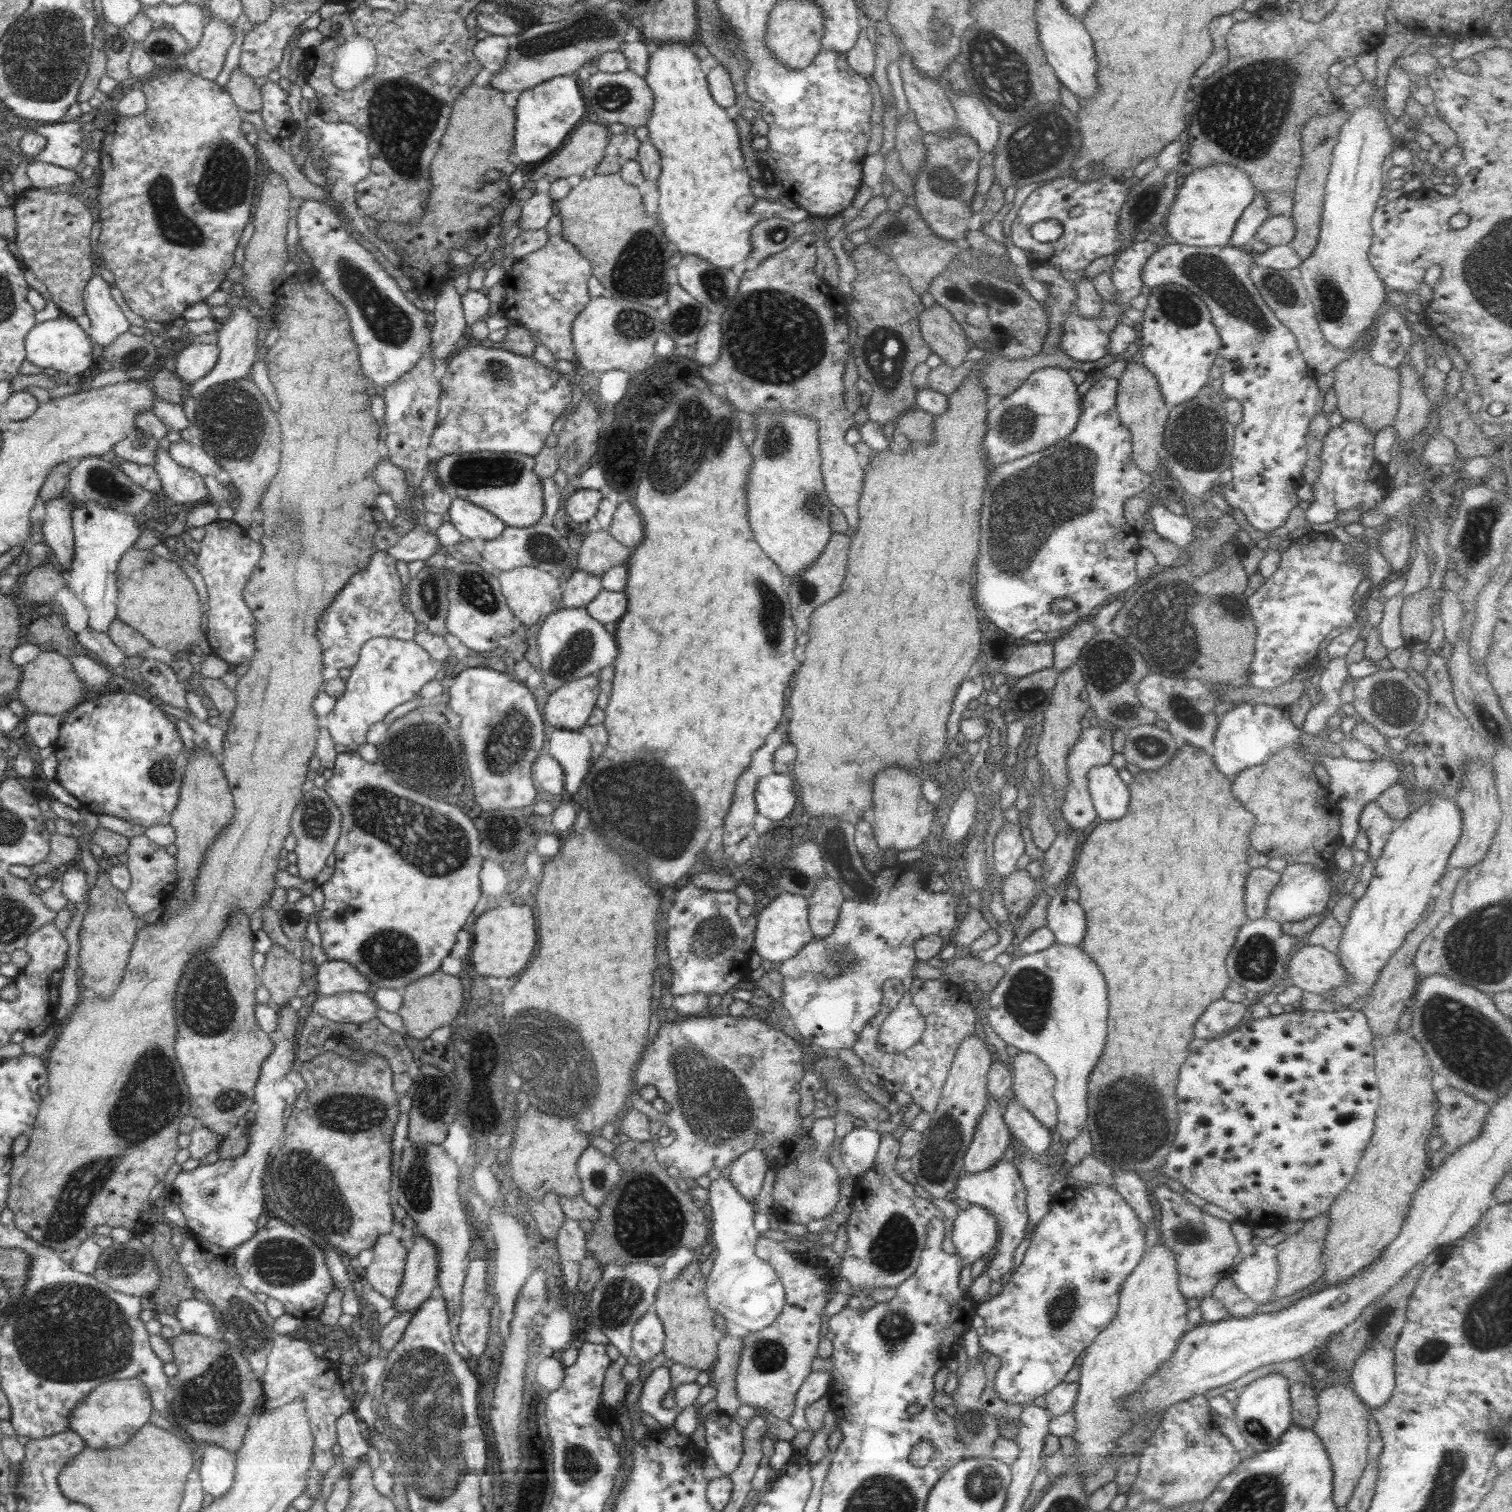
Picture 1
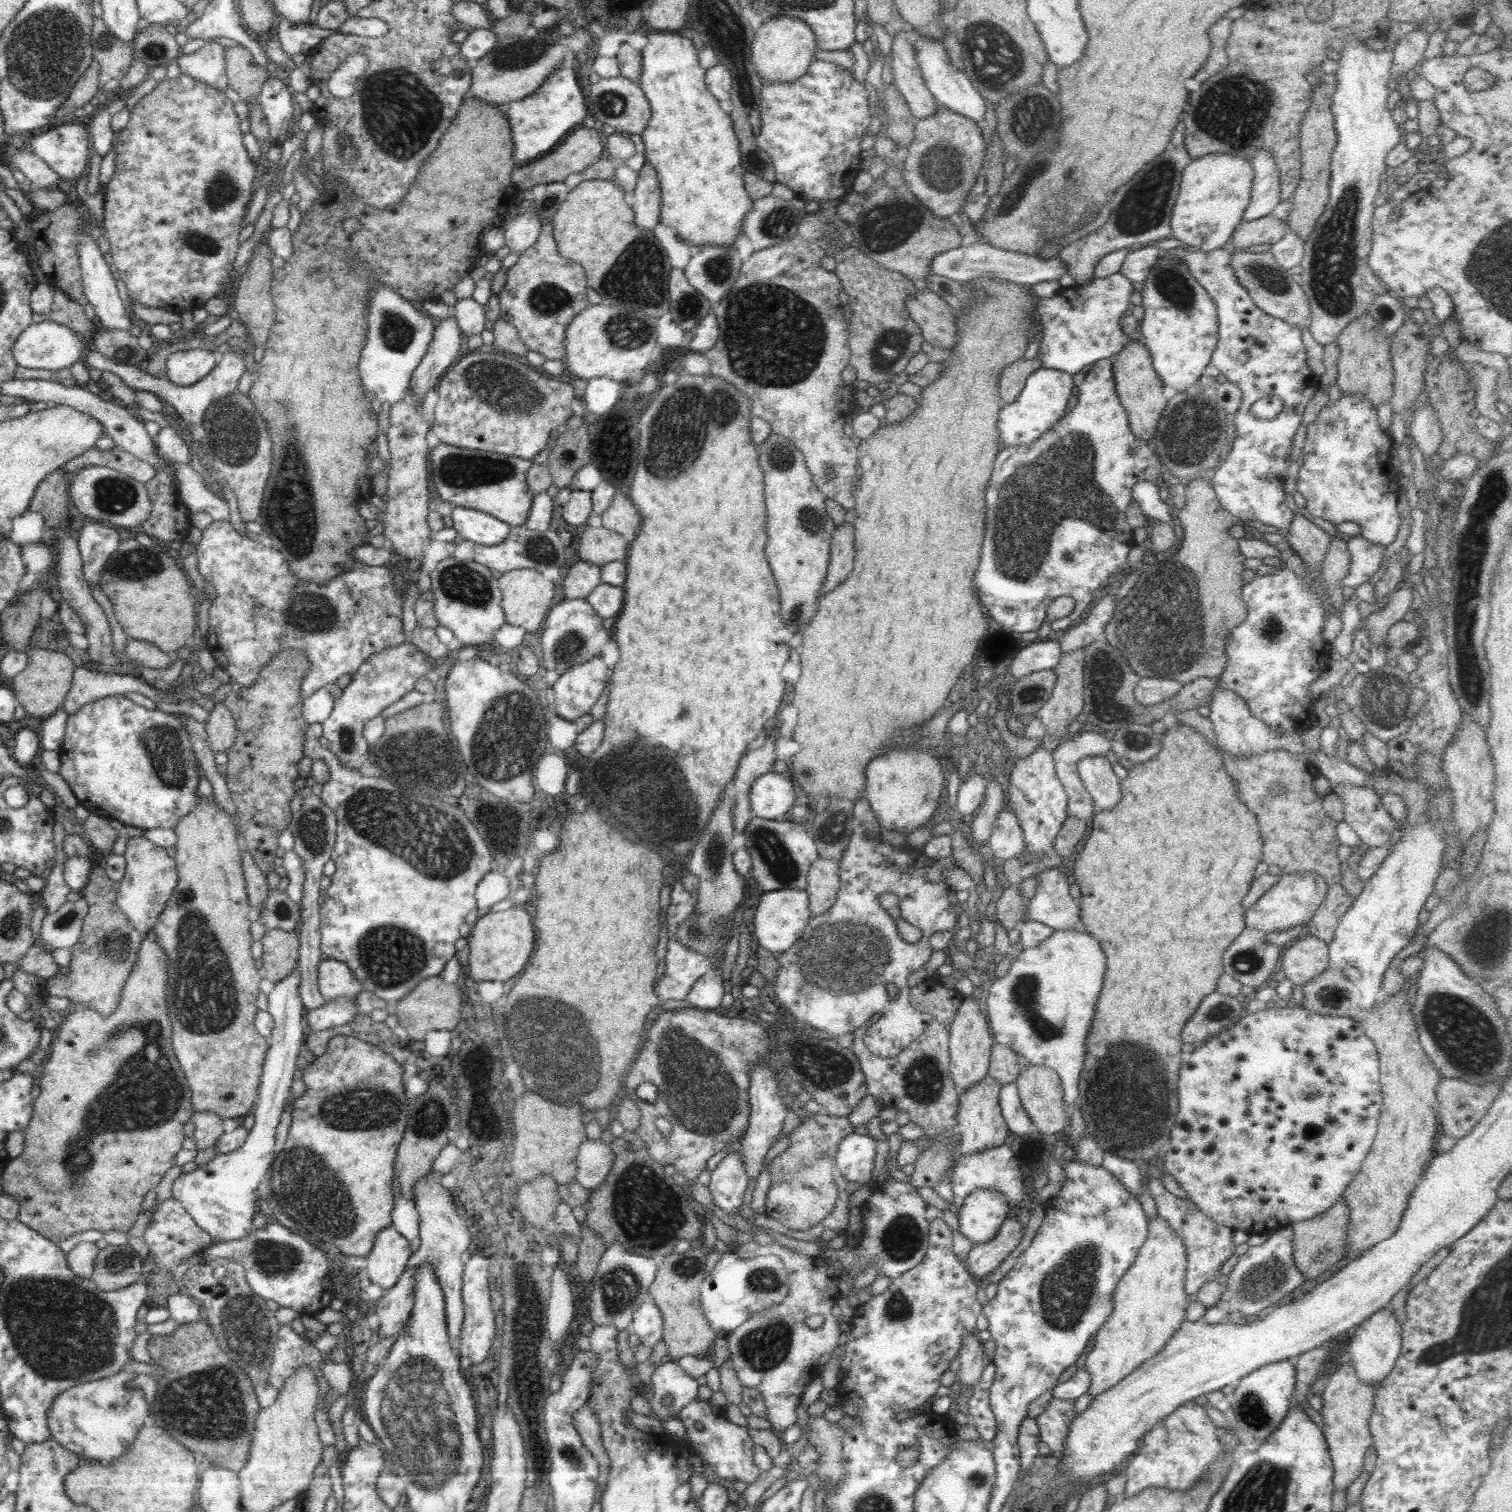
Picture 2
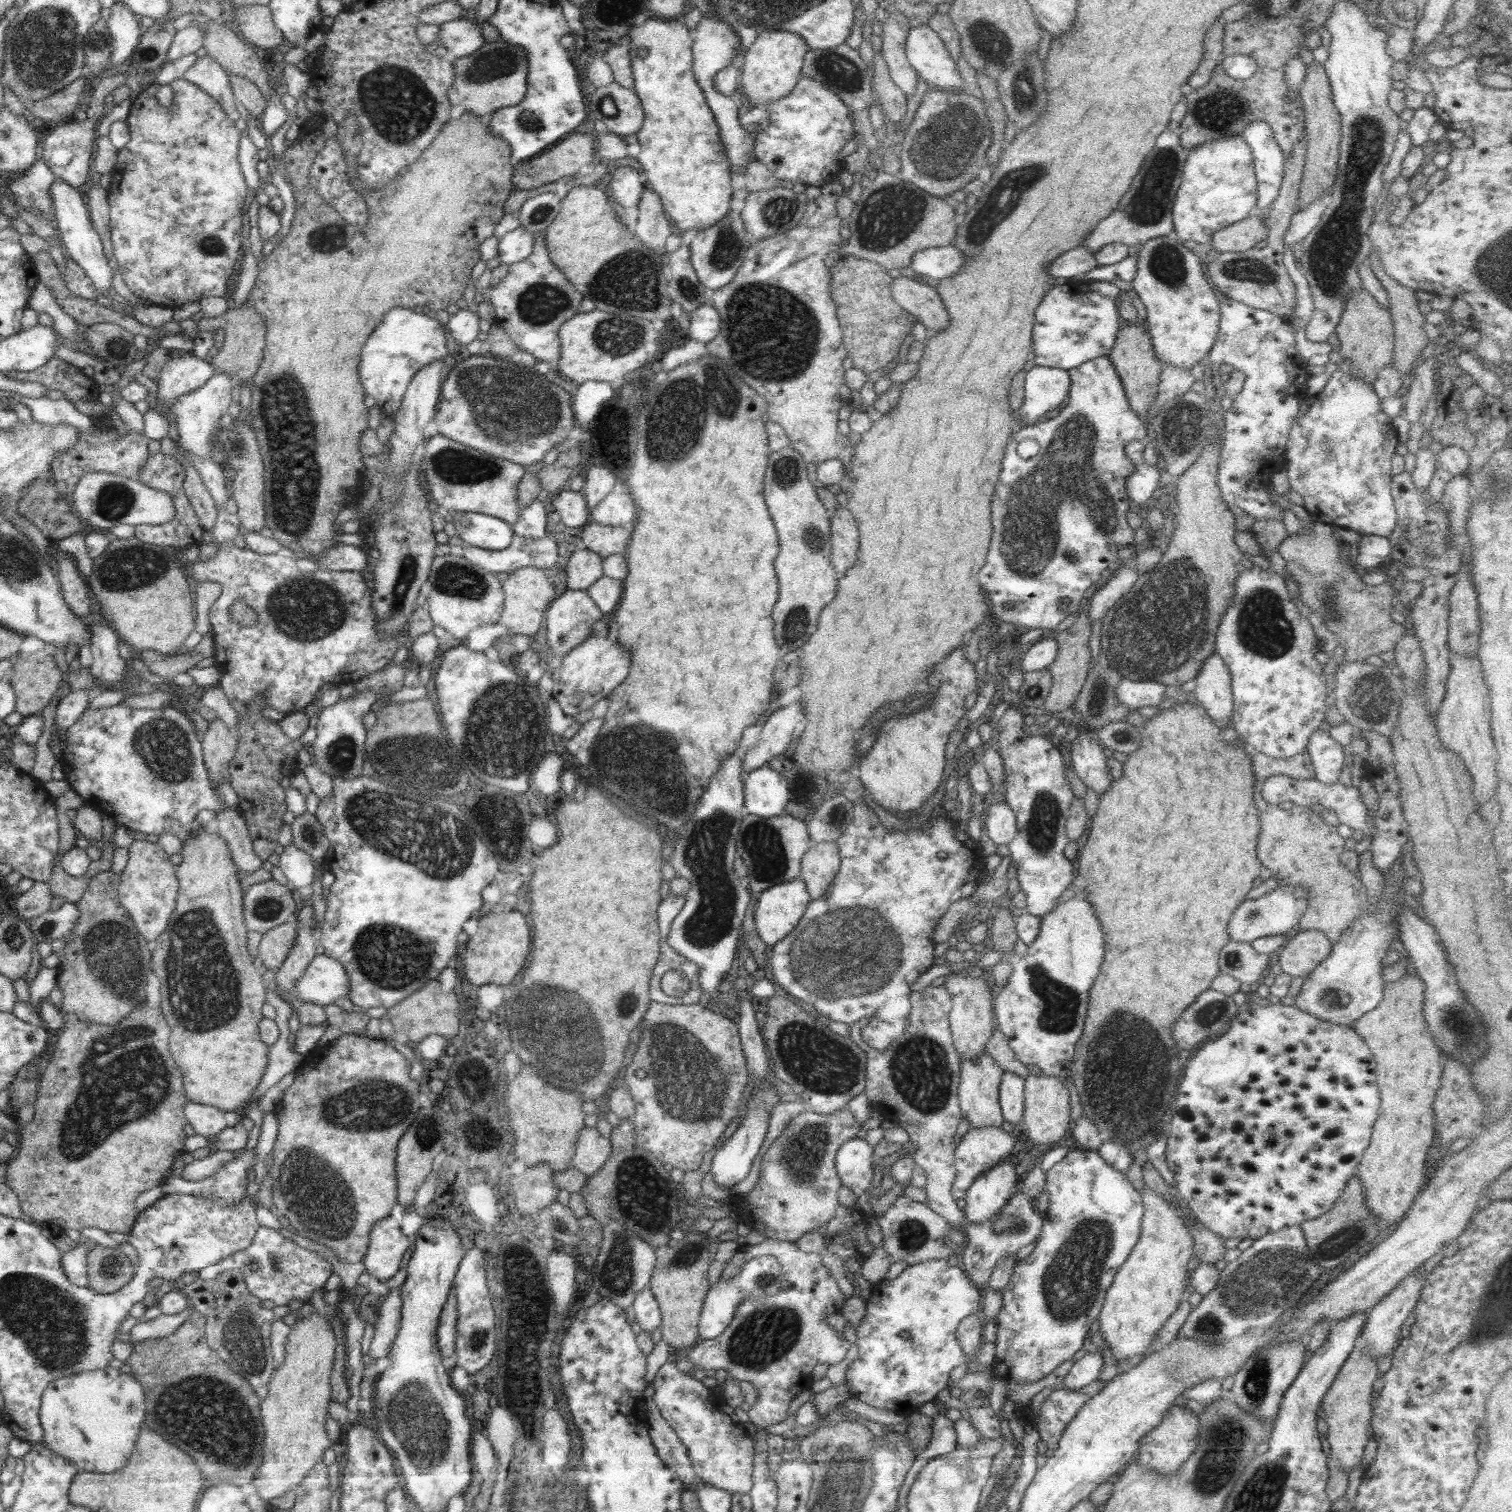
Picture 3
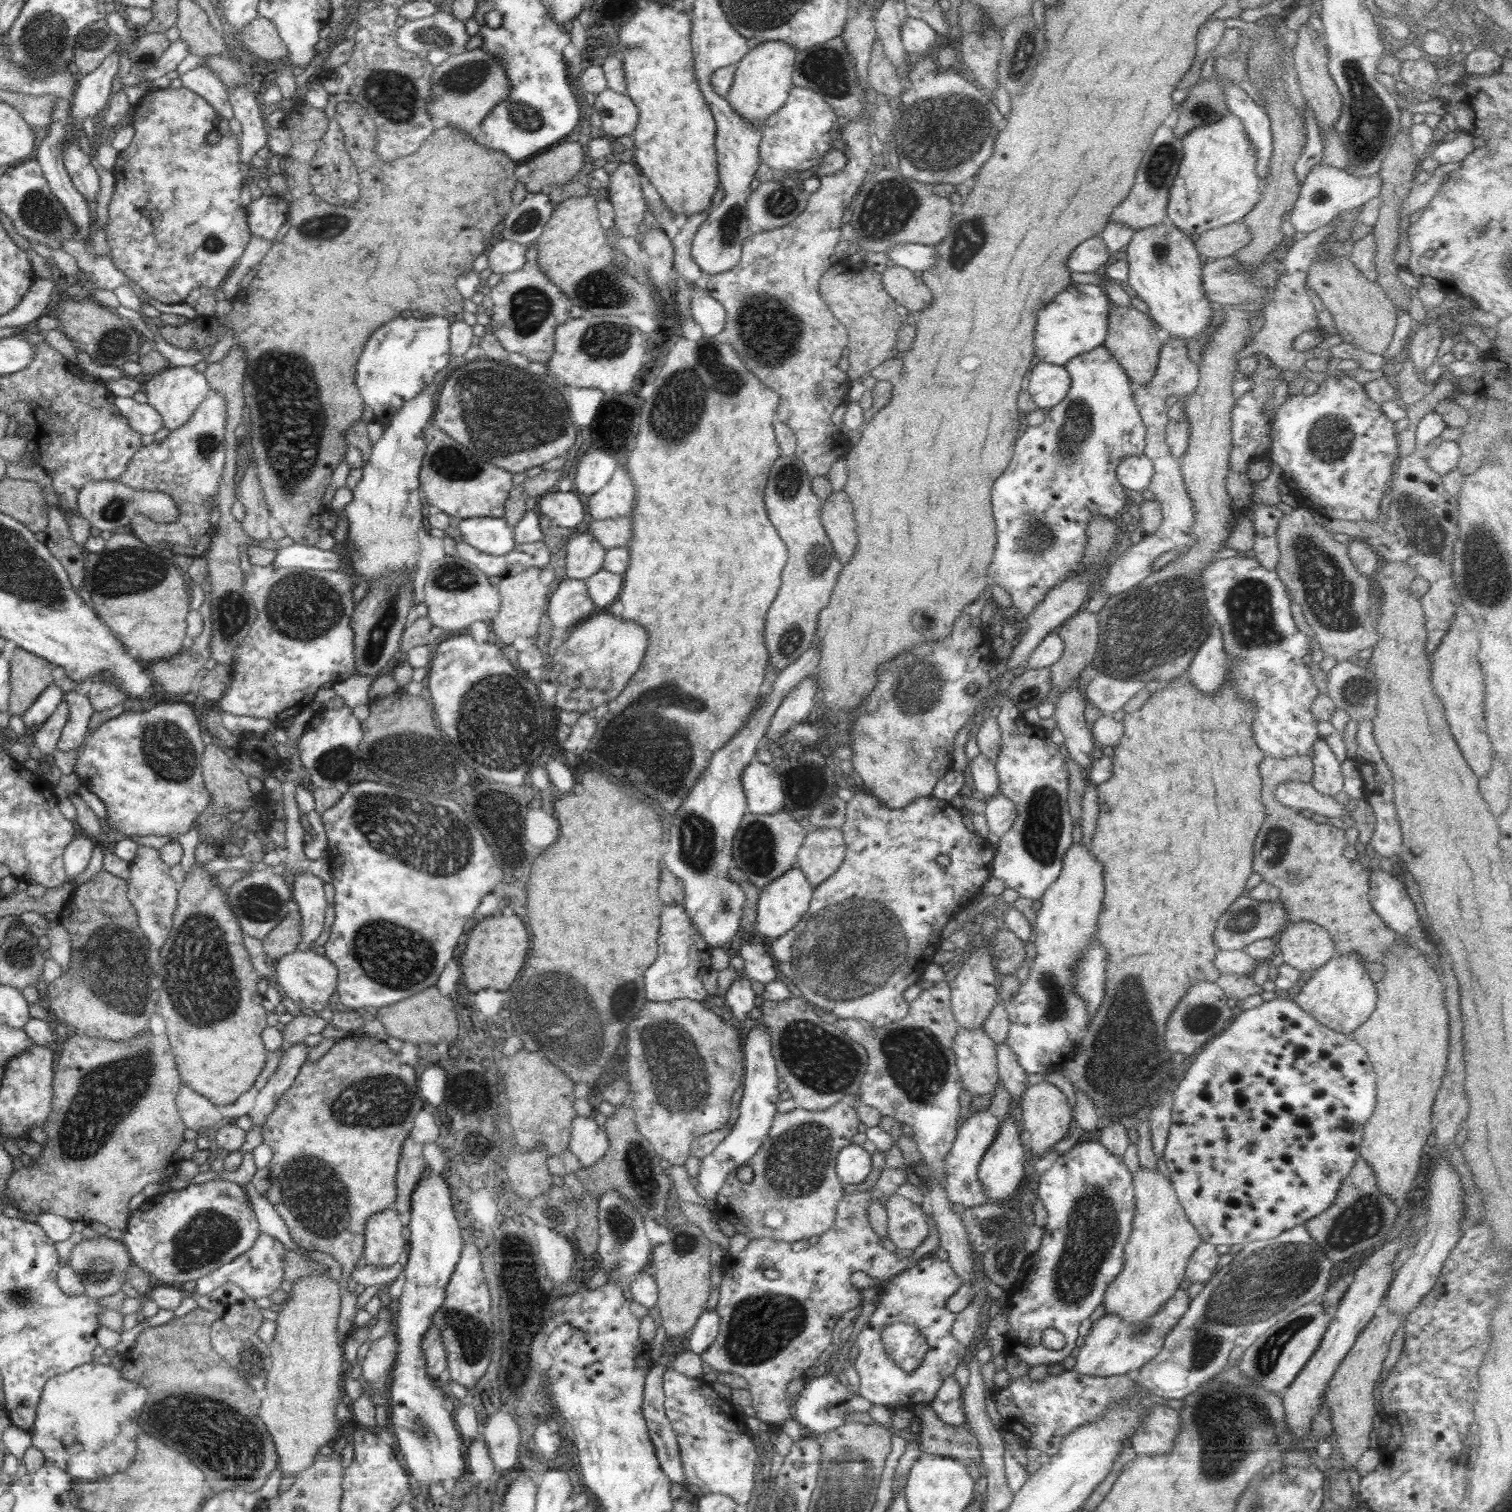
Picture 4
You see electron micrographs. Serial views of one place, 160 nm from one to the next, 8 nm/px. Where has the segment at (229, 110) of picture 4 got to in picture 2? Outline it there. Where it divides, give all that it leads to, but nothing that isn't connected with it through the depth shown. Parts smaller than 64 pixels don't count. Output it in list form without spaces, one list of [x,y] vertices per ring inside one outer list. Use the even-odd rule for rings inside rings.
[[[215,39],[207,40],[194,54],[180,54],[175,62],[182,74],[225,91],[229,86],[225,69],[226,48],[217,44]]]

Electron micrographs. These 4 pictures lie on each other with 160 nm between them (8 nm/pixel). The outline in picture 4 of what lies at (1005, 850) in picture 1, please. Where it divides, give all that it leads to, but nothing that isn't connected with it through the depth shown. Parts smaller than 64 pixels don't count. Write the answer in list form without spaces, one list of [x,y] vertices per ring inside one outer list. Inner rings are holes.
[[[999,793],[989,799],[984,799],[980,811],[987,820],[990,832],[1000,839],[1012,828],[1017,816],[1012,800]]]

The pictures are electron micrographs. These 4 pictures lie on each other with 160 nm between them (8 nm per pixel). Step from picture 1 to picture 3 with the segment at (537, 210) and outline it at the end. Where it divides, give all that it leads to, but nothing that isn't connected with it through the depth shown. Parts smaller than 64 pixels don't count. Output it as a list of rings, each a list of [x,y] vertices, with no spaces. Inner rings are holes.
[[[523,226],[506,233],[499,239],[498,258],[508,265],[524,260],[532,254],[535,237],[531,232],[526,232]]]

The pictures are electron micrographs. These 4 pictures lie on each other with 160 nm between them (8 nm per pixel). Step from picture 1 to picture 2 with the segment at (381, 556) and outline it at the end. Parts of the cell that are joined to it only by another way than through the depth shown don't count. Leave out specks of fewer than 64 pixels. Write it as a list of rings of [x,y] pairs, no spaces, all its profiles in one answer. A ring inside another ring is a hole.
[[[215,520],[208,528],[203,528],[195,553],[199,573],[216,589],[209,609],[210,627],[205,635],[207,649],[217,666],[228,672],[230,678],[243,688],[254,684],[258,673],[273,656],[286,649],[294,649],[304,651],[311,662],[301,684],[302,697],[308,698],[319,688],[334,684],[342,674],[353,675],[374,653],[406,643],[401,617],[404,597],[397,576],[390,567],[366,564],[343,572],[326,584],[301,583],[290,570],[284,555],[274,547],[266,547],[259,541],[242,536],[229,520]],[[346,582],[356,582],[356,598],[346,588]]]

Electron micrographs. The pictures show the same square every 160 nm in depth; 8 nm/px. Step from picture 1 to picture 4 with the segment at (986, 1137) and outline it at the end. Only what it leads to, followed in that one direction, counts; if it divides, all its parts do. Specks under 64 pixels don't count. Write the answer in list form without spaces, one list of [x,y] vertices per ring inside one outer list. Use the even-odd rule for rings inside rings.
[[[959,1027],[954,1037],[951,1047],[956,1055],[957,1069],[963,1088],[974,1097],[994,1092],[998,1084],[1000,1078],[997,1071],[996,1046],[997,1044],[987,1035],[987,1032],[980,1027],[972,1030]]]

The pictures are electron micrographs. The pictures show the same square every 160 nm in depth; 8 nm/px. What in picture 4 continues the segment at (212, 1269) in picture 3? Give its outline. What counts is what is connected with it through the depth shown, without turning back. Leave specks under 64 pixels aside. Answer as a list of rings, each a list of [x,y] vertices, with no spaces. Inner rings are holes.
[[[260,1233],[250,1250],[237,1256],[228,1264],[221,1264],[208,1276],[202,1276],[196,1281],[195,1292],[208,1294],[215,1288],[231,1282],[239,1286],[248,1296],[252,1298],[264,1298],[280,1289],[280,1283],[284,1280],[284,1256],[285,1246],[273,1236]]]

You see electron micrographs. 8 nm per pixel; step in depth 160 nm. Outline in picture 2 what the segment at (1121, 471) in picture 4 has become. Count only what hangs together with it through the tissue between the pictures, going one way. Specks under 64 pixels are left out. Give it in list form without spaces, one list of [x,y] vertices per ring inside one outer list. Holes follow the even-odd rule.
[[[1140,481],[1132,489],[1132,501],[1142,511],[1150,522],[1158,521],[1172,524],[1170,504],[1162,502],[1159,495],[1160,485],[1156,482]]]

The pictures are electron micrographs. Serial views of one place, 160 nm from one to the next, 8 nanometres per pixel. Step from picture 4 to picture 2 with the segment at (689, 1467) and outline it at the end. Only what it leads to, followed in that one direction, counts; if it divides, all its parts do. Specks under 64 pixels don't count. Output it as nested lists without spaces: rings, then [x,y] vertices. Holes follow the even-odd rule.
[[[698,1398],[692,1400],[688,1406],[684,1406],[677,1414],[677,1419],[686,1427],[685,1438],[694,1447],[694,1454],[700,1460],[706,1461],[717,1477],[726,1480],[739,1480],[753,1485],[760,1477],[761,1471],[753,1462],[753,1440],[746,1427],[736,1425],[726,1417],[726,1408],[720,1409],[710,1406],[710,1401],[702,1401]],[[696,1424],[702,1424],[702,1428],[696,1428]]]

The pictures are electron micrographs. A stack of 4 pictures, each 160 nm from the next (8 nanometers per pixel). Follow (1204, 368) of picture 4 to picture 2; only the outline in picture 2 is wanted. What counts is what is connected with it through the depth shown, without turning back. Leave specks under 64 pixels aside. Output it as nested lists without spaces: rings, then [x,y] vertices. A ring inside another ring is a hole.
[[[1200,476],[1199,478],[1183,482],[1178,485],[1178,488],[1181,492],[1183,492],[1186,498],[1186,506],[1179,510],[1179,515],[1176,516],[1176,518],[1179,518],[1180,524],[1182,524],[1183,539],[1178,542],[1176,548],[1170,552],[1167,558],[1164,559],[1153,553],[1150,549],[1147,549],[1144,552],[1142,556],[1144,569],[1142,569],[1134,587],[1124,598],[1116,602],[1112,620],[1110,620],[1110,622],[1106,625],[1104,636],[1105,639],[1108,640],[1108,643],[1118,650],[1121,656],[1128,661],[1132,670],[1136,674],[1139,674],[1142,678],[1154,677],[1177,680],[1185,685],[1186,683],[1192,682],[1196,678],[1200,678],[1200,676],[1217,679],[1218,676],[1222,674],[1222,671],[1227,663],[1225,646],[1228,646],[1228,636],[1232,634],[1231,630],[1235,626],[1244,622],[1247,612],[1245,602],[1241,597],[1241,590],[1244,584],[1242,571],[1244,570],[1243,562],[1245,557],[1239,551],[1238,541],[1229,533],[1229,528],[1232,528],[1232,525],[1240,522],[1240,519],[1237,516],[1230,514],[1230,512],[1224,510],[1224,508],[1220,506],[1208,476]]]

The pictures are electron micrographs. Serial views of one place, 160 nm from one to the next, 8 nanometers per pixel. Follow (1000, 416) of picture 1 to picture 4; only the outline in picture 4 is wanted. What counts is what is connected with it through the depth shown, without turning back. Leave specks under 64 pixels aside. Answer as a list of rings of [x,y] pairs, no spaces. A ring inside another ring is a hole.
[[[1039,362],[1030,372],[1027,392],[1038,409],[1051,409],[1064,400],[1070,386],[1070,374],[1064,366]]]

